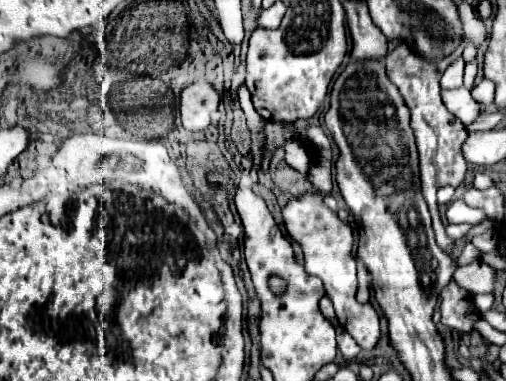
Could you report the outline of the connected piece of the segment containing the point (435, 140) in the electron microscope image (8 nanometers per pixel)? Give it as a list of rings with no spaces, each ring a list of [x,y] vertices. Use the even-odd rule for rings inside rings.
[[[457,41],[453,52],[442,58],[442,62],[426,62],[424,58],[416,56],[410,46],[396,46],[390,50],[390,58],[386,58],[386,74],[394,86],[398,86],[404,104],[410,108],[410,128],[414,130],[416,146],[418,146],[418,156],[420,156],[420,178],[422,178],[422,194],[424,200],[430,208],[432,214],[432,228],[436,234],[436,244],[450,254],[454,240],[446,234],[444,224],[440,220],[440,210],[438,210],[438,200],[436,192],[442,186],[460,186],[464,182],[466,174],[466,160],[462,156],[462,144],[468,138],[468,132],[460,119],[456,118],[442,102],[440,98],[440,76],[448,66],[462,56],[462,41]]]

